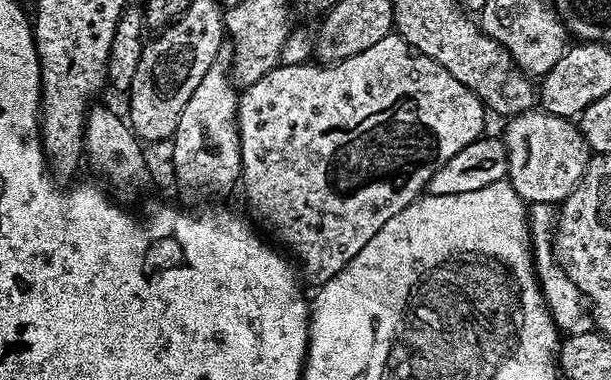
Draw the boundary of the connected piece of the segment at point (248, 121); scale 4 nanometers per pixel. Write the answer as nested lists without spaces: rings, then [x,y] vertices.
[[[397,34],[381,38],[381,42],[369,46],[369,50],[353,54],[353,58],[345,58],[336,64],[310,63],[274,68],[269,74],[257,78],[257,82],[246,85],[239,98],[239,113],[235,115],[235,120],[239,124],[243,163],[241,189],[247,195],[247,204],[271,227],[272,234],[276,236],[274,239],[293,257],[302,279],[308,285],[311,283],[312,286],[318,286],[336,276],[359,253],[361,246],[365,246],[365,242],[369,242],[369,238],[373,238],[373,234],[377,234],[377,230],[389,222],[389,218],[401,214],[401,210],[420,199],[429,178],[433,178],[433,174],[437,174],[437,170],[441,170],[441,166],[445,166],[445,162],[449,162],[457,150],[465,150],[465,146],[484,135],[485,105],[477,94],[473,94],[473,90],[457,82],[457,78],[453,78],[445,66],[433,62],[433,58],[425,58],[425,54],[406,44]]]

